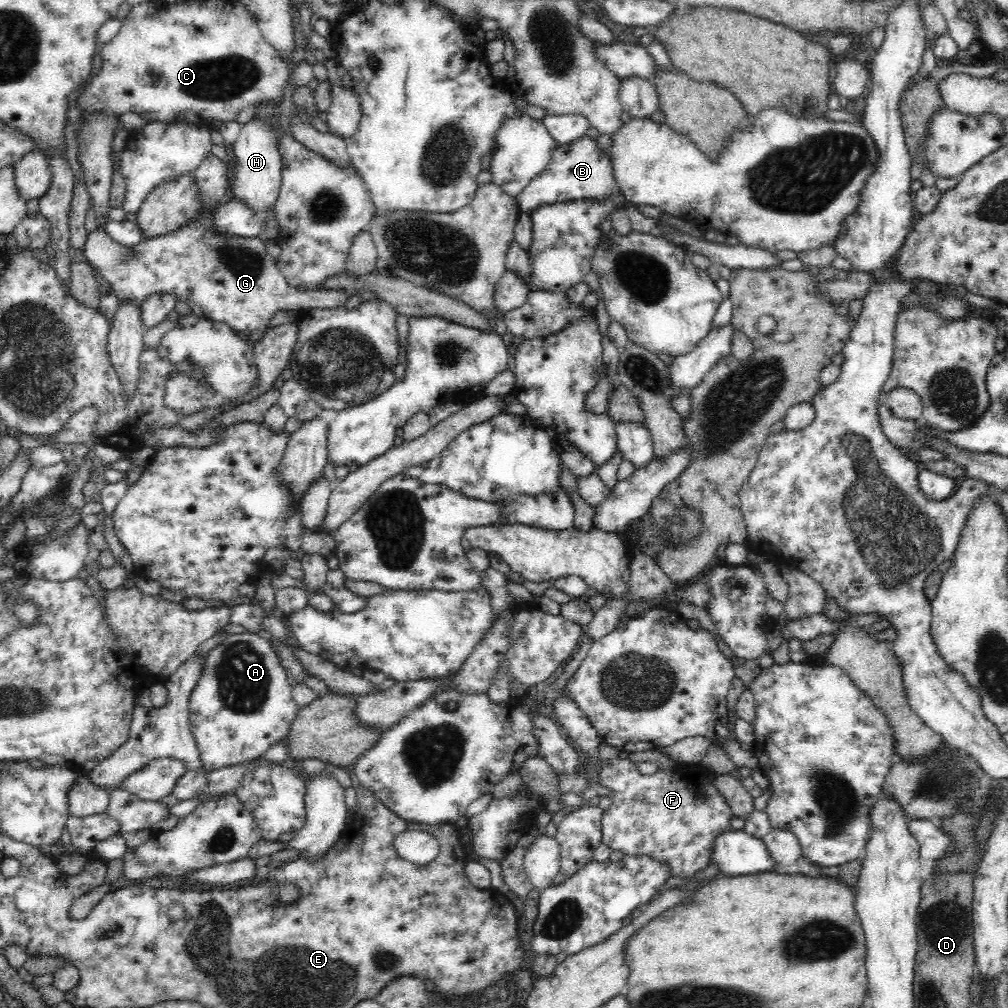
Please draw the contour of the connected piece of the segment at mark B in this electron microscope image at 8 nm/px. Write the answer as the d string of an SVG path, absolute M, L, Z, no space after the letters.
M585 135L582 140L555 148L547 167L534 176L530 184L516 197L517 204L520 211L530 213L538 206L555 202L576 201L583 197L595 200L601 199L604 194L618 194L618 185L612 176L610 160L596 145L596 141Z

